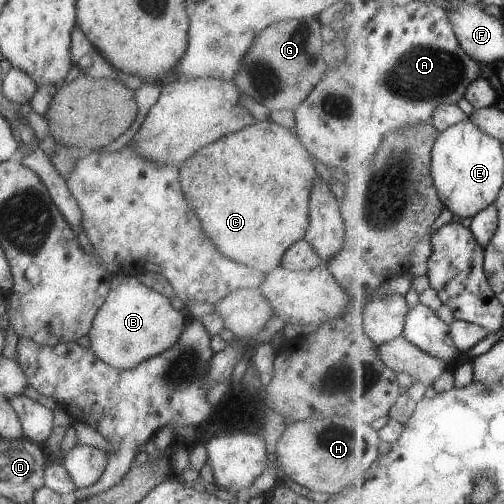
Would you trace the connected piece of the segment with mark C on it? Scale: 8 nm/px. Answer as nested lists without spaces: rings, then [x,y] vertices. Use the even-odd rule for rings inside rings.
[[[255,121],[249,126],[244,126],[235,132],[226,134],[211,144],[206,144],[198,148],[191,156],[187,157],[180,165],[178,165],[178,177],[181,192],[189,205],[189,208],[198,218],[201,230],[205,232],[205,236],[209,236],[209,240],[217,246],[217,250],[233,262],[248,266],[249,268],[258,270],[264,274],[273,270],[280,265],[281,257],[286,248],[295,241],[304,238],[306,228],[308,227],[308,196],[313,181],[316,179],[315,170],[311,165],[310,154],[305,150],[301,141],[294,133],[273,121]]]

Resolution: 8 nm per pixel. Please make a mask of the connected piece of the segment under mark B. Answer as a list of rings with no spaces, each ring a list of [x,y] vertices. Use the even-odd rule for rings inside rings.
[[[112,275],[108,287],[107,296],[97,309],[87,334],[90,338],[90,349],[99,360],[118,369],[132,369],[142,360],[161,354],[177,342],[185,328],[184,310],[174,310],[167,297],[140,284],[134,275]]]

